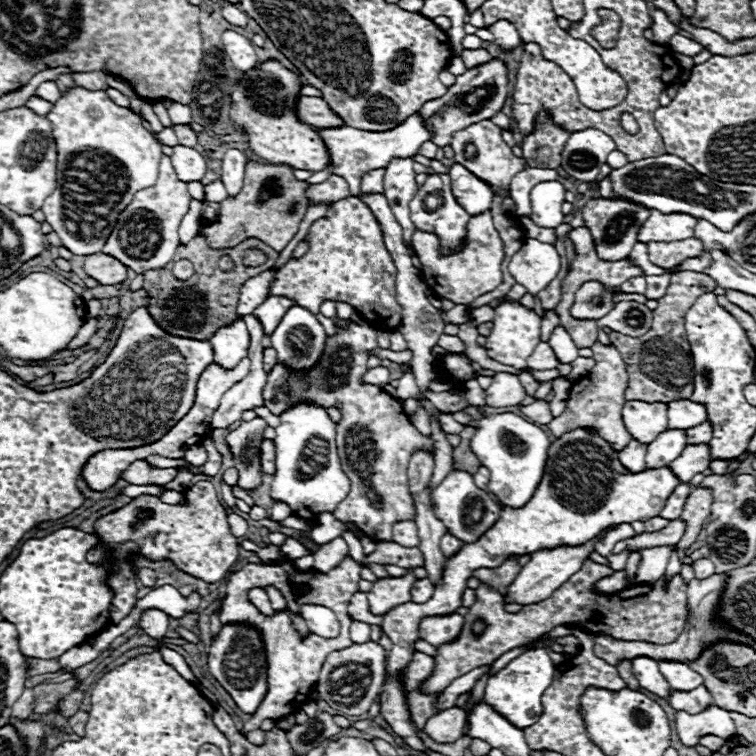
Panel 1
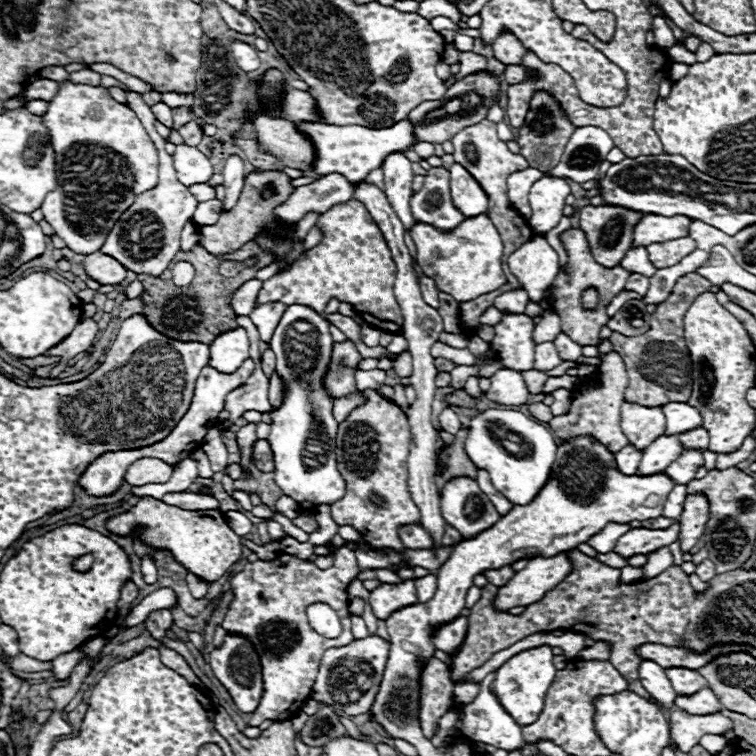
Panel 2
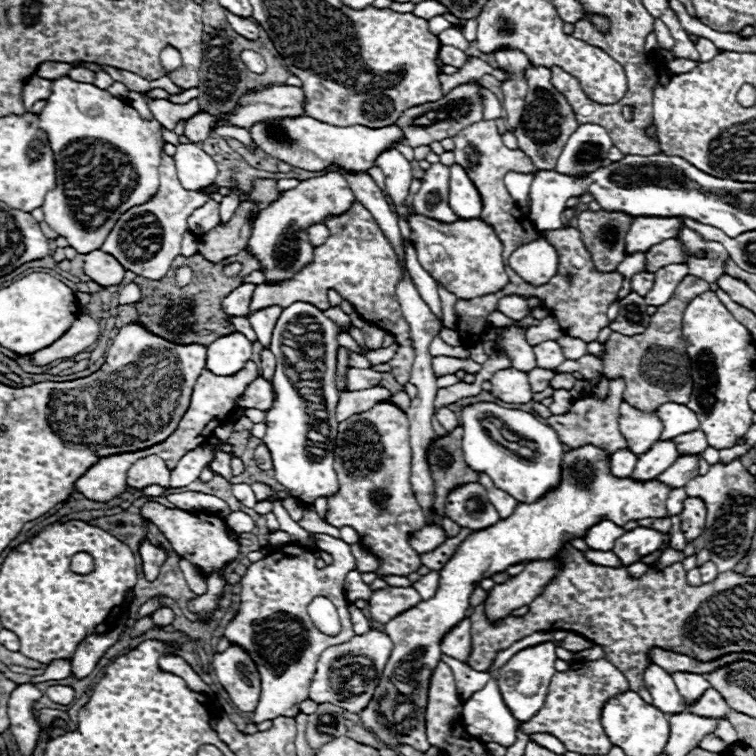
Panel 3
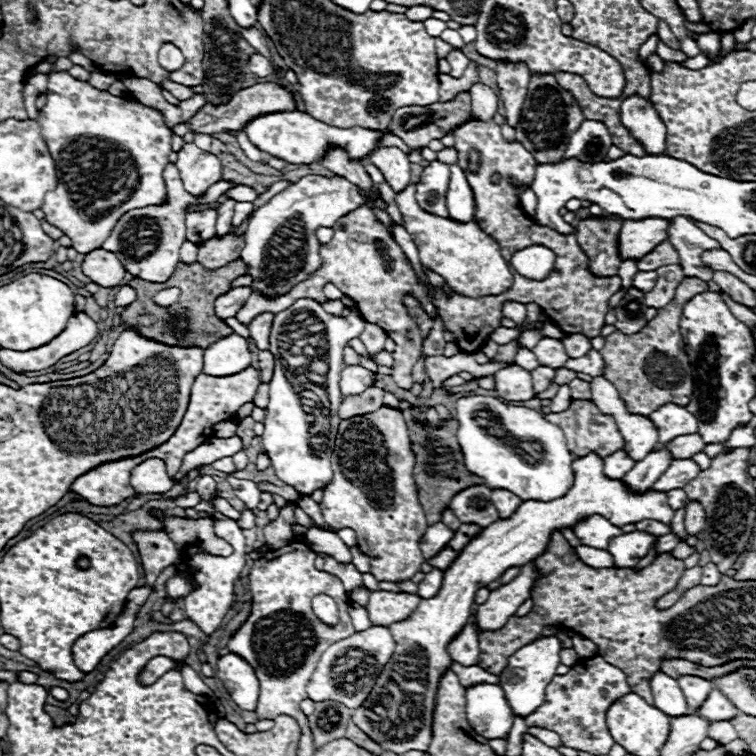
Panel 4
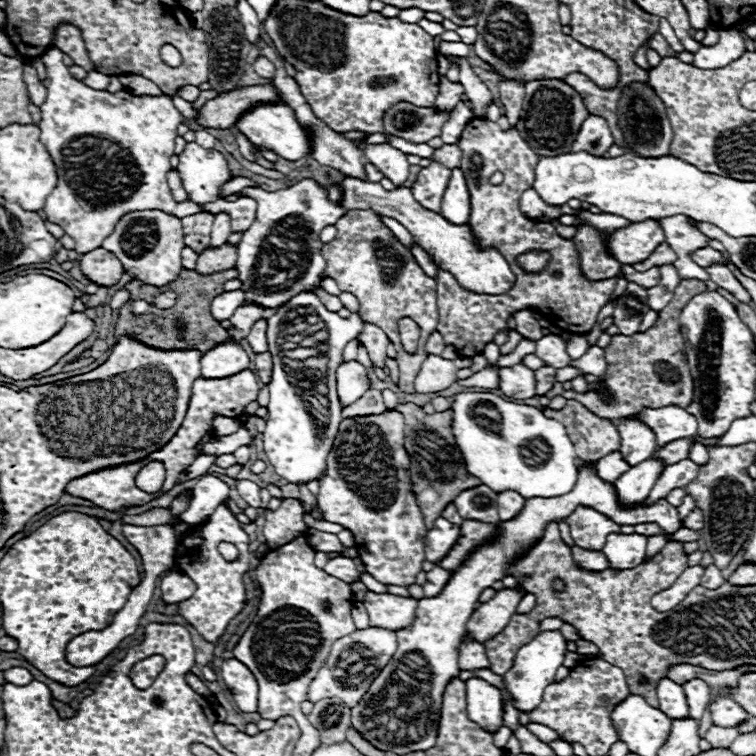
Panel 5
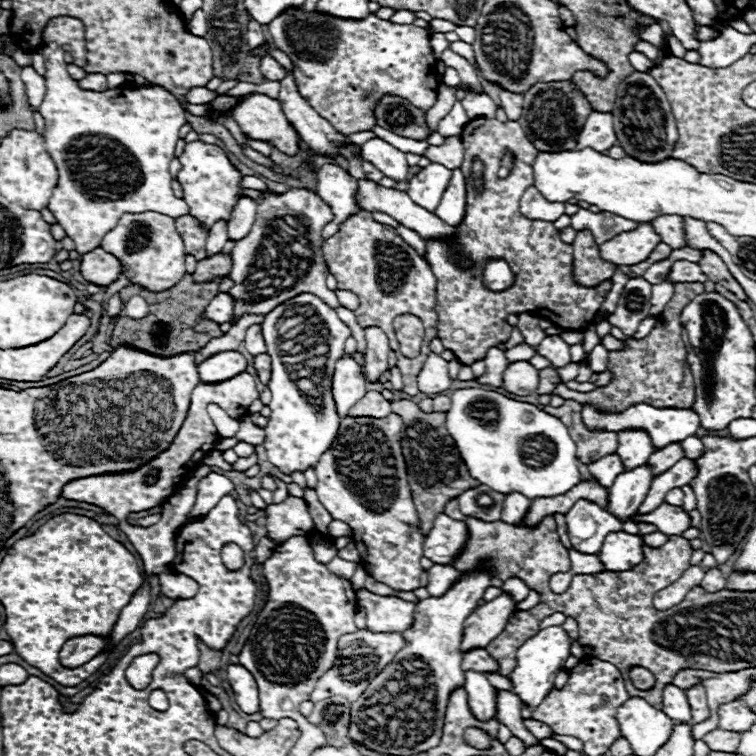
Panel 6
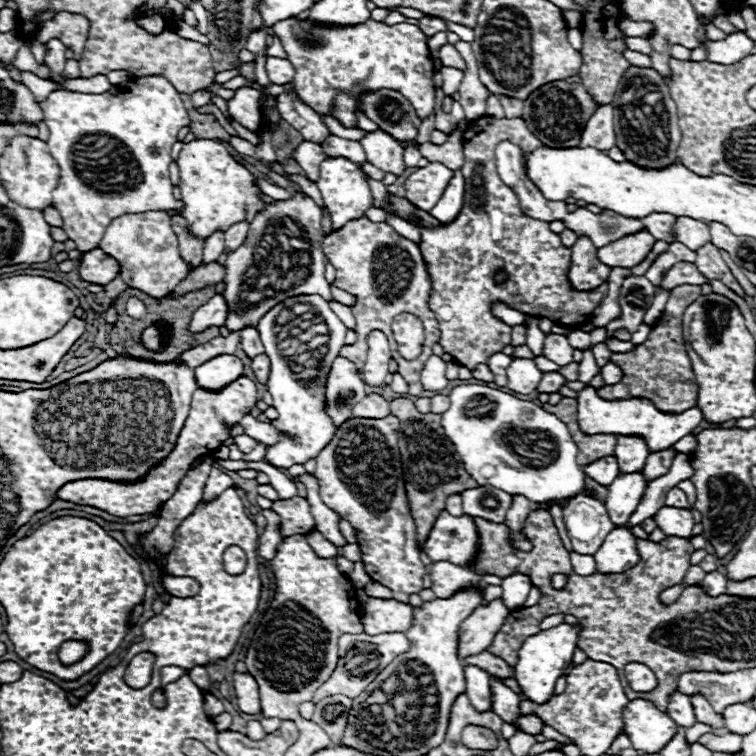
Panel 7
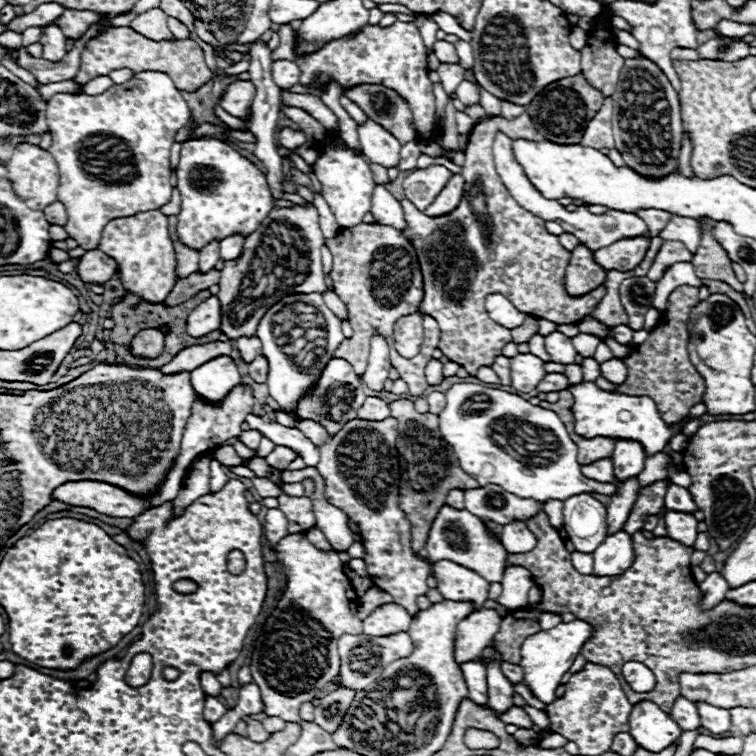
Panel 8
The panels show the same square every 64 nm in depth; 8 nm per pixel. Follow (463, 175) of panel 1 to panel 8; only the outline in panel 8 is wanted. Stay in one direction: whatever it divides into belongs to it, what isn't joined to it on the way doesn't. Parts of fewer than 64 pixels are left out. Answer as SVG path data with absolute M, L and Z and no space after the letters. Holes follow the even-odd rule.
M454 174L450 178L450 182L442 188L442 194L438 194L438 198L434 198L434 202L424 212L428 216L448 214L448 212L452 212L458 206L462 194L464 194L464 178L460 174Z

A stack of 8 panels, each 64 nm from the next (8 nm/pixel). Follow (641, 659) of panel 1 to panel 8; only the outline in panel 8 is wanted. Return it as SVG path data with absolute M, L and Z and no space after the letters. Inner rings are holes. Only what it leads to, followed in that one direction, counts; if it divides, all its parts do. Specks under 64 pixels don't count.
M682 696L674 702L674 708L670 714L672 714L674 722L678 722L678 726L682 726L682 730L698 730L702 726L696 704Z

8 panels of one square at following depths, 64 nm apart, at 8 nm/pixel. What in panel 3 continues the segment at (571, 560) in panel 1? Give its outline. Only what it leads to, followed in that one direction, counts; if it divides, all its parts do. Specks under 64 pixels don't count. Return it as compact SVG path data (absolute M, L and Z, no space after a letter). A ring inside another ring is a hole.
M532 560L524 570L504 584L496 584L486 598L486 618L498 622L512 614L512 610L530 604L542 588L556 576L558 566L548 560Z

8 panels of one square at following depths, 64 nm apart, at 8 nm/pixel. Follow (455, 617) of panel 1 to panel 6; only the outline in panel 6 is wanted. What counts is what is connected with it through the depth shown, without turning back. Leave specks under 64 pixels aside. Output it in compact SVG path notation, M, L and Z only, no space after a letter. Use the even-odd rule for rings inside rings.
M478 648L462 656L462 670L482 670L490 674L490 672L498 672L500 664L484 648Z

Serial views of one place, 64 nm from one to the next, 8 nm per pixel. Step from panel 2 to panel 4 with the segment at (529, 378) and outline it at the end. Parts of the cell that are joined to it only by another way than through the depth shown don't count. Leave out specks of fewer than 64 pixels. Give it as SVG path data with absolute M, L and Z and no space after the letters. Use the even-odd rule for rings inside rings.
M540 366L538 370L532 372L532 380L534 380L534 390L536 390L536 394L538 394L538 392L544 392L544 390L552 384L552 380L554 380L554 370L550 370L550 368L546 368L546 366Z

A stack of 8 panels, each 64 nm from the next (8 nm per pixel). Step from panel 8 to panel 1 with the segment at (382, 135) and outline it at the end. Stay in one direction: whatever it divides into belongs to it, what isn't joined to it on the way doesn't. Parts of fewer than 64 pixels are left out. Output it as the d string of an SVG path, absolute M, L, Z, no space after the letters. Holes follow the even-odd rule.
M392 158L390 164L384 168L384 196L388 198L388 204L394 210L394 216L398 218L402 230L404 230L404 240L410 244L412 234L416 230L412 218L410 218L410 206L408 202L414 198L418 186L416 186L416 172L412 168L410 158Z

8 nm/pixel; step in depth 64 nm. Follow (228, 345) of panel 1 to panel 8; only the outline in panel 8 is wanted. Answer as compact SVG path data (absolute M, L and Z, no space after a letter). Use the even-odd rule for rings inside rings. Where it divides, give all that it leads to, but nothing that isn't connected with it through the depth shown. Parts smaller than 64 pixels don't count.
M218 356L192 370L190 382L194 386L194 392L206 404L220 406L226 394L230 394L230 390L240 384L240 374L236 362L230 356Z

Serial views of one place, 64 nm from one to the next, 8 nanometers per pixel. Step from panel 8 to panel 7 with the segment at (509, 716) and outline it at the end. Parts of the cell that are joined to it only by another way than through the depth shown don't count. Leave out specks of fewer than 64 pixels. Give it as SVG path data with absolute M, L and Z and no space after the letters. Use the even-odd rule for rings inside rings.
M520 714L520 716L516 718L516 724L518 724L518 728L520 728L522 732L528 732L528 734L538 734L540 728L542 728L540 720L538 720L534 714Z

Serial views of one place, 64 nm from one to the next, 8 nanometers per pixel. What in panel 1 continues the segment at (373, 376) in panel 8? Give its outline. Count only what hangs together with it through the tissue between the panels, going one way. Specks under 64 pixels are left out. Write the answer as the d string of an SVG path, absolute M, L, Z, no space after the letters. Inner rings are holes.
M352 324L348 330L338 328L336 336L328 336L322 362L310 374L290 374L276 364L268 374L264 400L272 414L282 414L294 402L312 398L322 406L340 406L342 420L336 424L336 444L344 474L350 478L350 494L336 506L334 518L342 524L356 524L374 542L392 542L394 522L414 520L416 508L408 490L408 460L416 448L432 448L432 440L424 438L410 424L404 408L382 388L360 384L360 376L368 370L368 350L376 348L378 332L370 326Z

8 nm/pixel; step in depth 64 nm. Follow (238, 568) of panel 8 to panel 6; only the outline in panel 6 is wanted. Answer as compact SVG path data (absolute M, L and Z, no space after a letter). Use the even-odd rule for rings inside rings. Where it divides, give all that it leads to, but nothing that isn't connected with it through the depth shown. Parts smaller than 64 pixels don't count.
M228 544L228 546L222 548L221 558L228 569L238 570L238 568L242 568L244 552L236 544Z

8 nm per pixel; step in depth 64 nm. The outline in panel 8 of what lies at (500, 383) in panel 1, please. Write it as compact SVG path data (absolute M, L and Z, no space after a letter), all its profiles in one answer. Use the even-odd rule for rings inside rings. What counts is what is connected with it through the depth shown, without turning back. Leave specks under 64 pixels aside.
M518 354L510 358L510 374L512 386L518 392L530 392L538 386L538 382L546 376L544 362L534 354Z

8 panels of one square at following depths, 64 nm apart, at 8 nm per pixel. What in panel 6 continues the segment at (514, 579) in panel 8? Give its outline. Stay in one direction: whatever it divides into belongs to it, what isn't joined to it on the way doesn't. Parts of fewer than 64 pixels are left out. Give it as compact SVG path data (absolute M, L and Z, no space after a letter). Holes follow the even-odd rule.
M508 578L508 580L504 580L502 590L506 594L510 594L514 598L514 602L522 602L528 596L528 592L530 592L530 588L520 578Z

